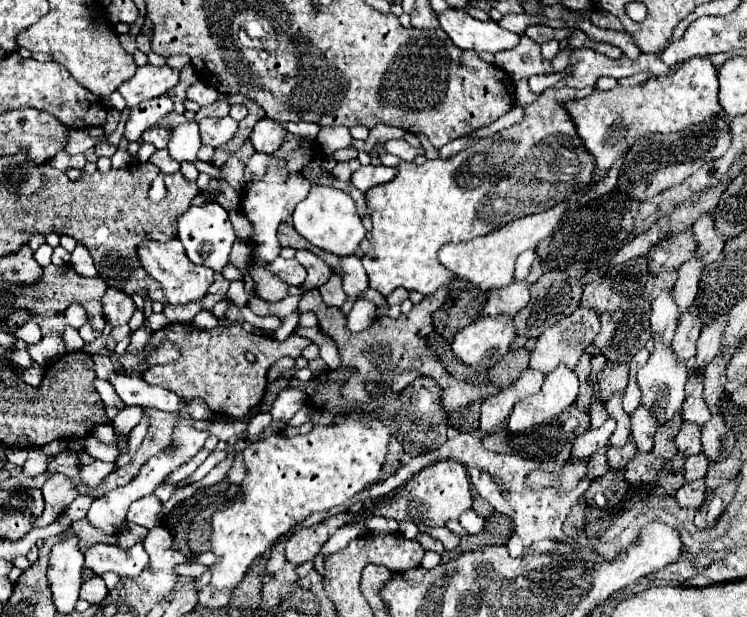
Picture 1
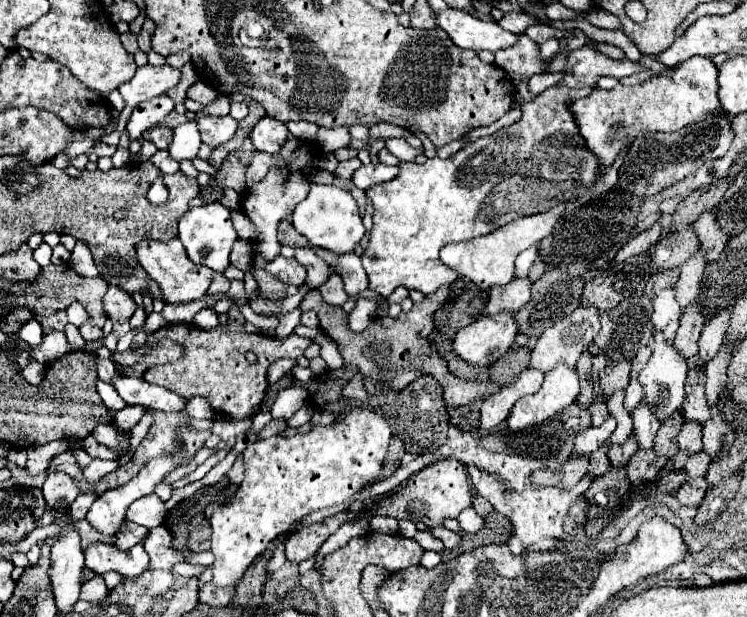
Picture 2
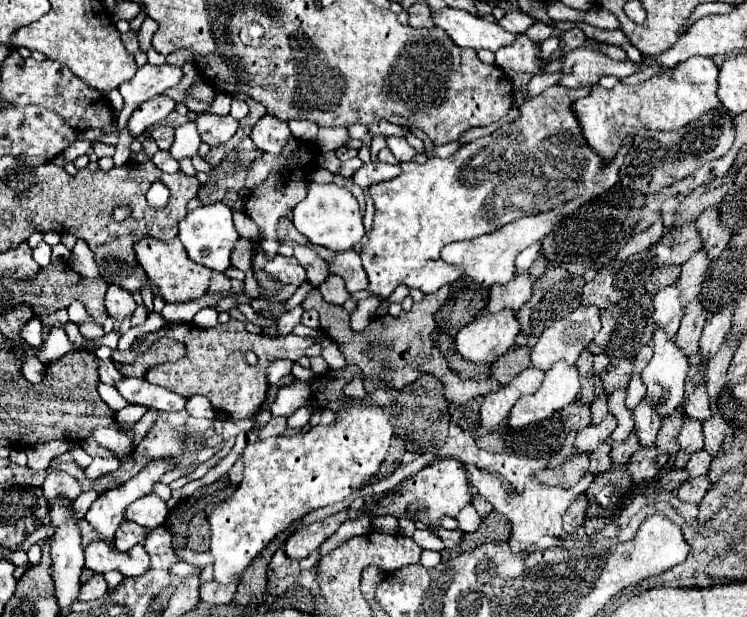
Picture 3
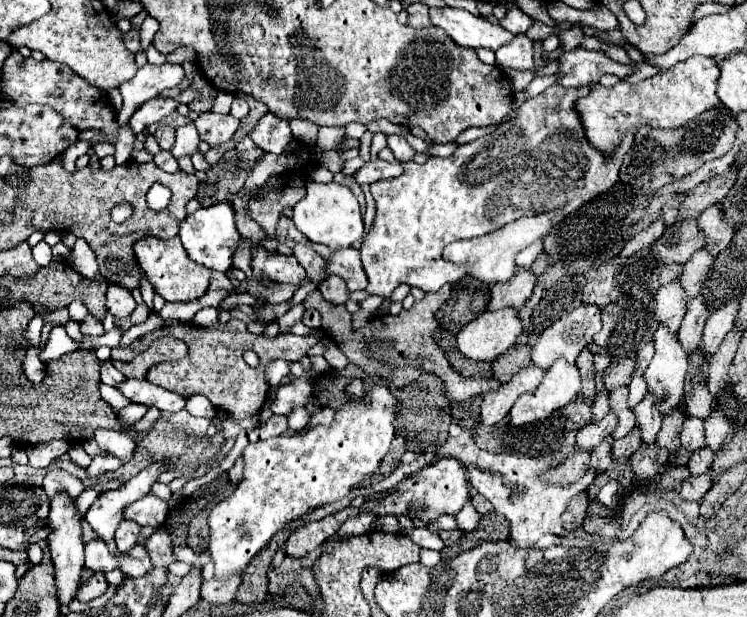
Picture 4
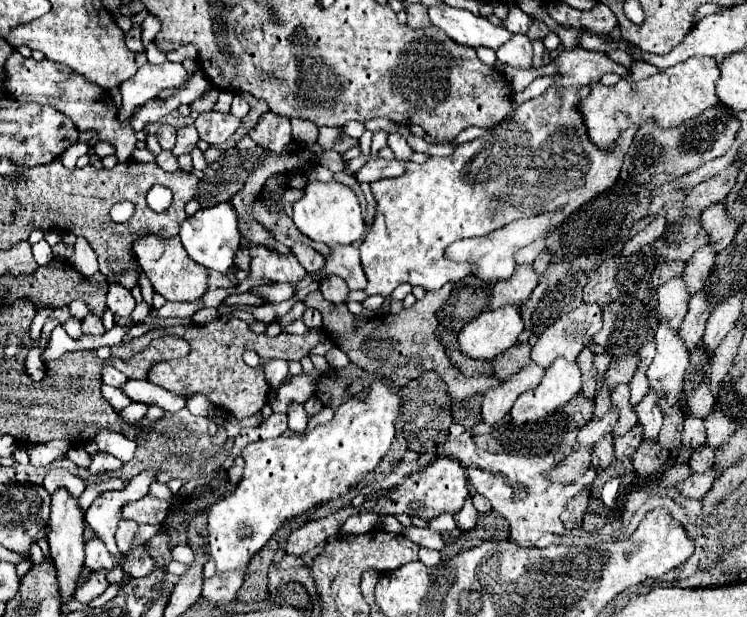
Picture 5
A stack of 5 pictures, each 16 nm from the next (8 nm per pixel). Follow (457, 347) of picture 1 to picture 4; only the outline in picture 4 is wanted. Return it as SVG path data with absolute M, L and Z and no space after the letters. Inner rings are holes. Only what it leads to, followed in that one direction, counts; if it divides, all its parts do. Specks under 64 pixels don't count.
M512 308L484 312L458 332L456 348L468 360L494 362L500 354L516 344L516 336L520 332L522 328L518 314L512 312Z

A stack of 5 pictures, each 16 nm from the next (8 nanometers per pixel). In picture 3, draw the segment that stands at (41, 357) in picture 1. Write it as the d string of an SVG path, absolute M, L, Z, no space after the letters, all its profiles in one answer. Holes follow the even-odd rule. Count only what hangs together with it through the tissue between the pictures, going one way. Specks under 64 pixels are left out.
M51 330L44 342L36 347L36 358L43 364L58 360L60 356L75 350L74 345L64 334L64 330Z

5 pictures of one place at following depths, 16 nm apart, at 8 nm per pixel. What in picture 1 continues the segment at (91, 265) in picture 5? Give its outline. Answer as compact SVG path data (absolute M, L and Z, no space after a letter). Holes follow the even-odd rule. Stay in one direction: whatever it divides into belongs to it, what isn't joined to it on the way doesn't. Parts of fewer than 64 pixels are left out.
M76 244L74 252L72 252L72 258L70 258L70 266L82 276L96 276L96 268L94 268L92 256L90 256L88 248L82 246L82 244Z

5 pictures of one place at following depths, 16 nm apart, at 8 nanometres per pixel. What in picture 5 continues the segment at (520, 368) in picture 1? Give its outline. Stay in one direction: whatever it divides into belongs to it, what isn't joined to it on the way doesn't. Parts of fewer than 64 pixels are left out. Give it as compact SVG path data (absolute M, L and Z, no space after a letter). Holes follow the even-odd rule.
M514 344L504 354L496 356L492 362L494 374L498 380L510 380L512 374L516 374L520 368L524 368L530 362L530 344Z

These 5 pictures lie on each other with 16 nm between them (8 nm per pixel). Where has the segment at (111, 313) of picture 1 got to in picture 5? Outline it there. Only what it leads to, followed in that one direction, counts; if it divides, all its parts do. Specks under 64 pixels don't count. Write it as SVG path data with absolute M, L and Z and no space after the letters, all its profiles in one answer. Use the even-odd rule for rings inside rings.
M110 284L108 286L108 294L106 294L106 308L116 316L116 318L124 318L124 316L130 316L134 306L136 306L136 300L132 298L130 290L120 286L120 284Z

